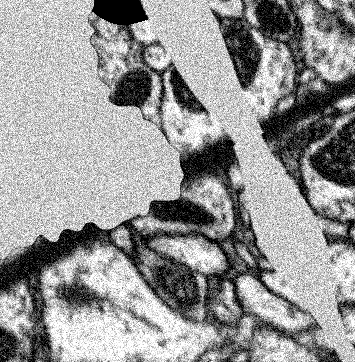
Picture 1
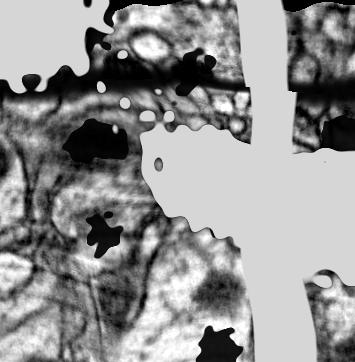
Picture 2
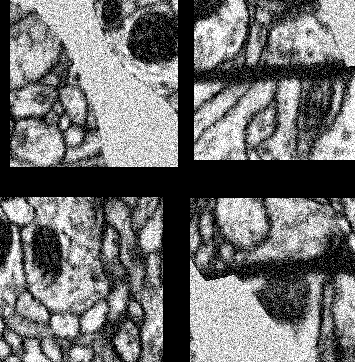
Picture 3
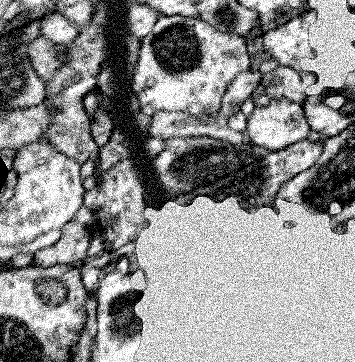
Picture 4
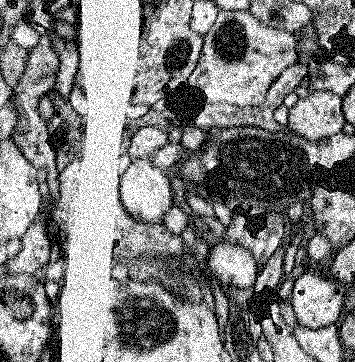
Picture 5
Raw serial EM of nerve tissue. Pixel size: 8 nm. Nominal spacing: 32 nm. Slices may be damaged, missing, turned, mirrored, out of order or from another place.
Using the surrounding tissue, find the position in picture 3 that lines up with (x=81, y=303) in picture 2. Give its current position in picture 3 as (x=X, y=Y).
(x=281, y=99)

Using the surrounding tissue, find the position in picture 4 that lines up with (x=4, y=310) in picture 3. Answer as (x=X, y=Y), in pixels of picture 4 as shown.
(x=152, y=110)

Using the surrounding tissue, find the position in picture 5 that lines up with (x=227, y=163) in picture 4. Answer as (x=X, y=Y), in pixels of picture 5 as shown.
(x=269, y=156)

